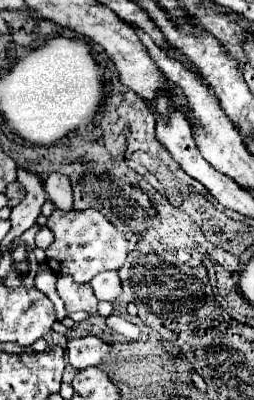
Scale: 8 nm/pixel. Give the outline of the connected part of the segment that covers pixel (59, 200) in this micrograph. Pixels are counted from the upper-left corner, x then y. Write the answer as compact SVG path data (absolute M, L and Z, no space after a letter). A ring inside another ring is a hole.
M58 173L48 175L48 179L44 181L44 191L58 209L62 211L72 209L72 187L66 175L58 175Z

